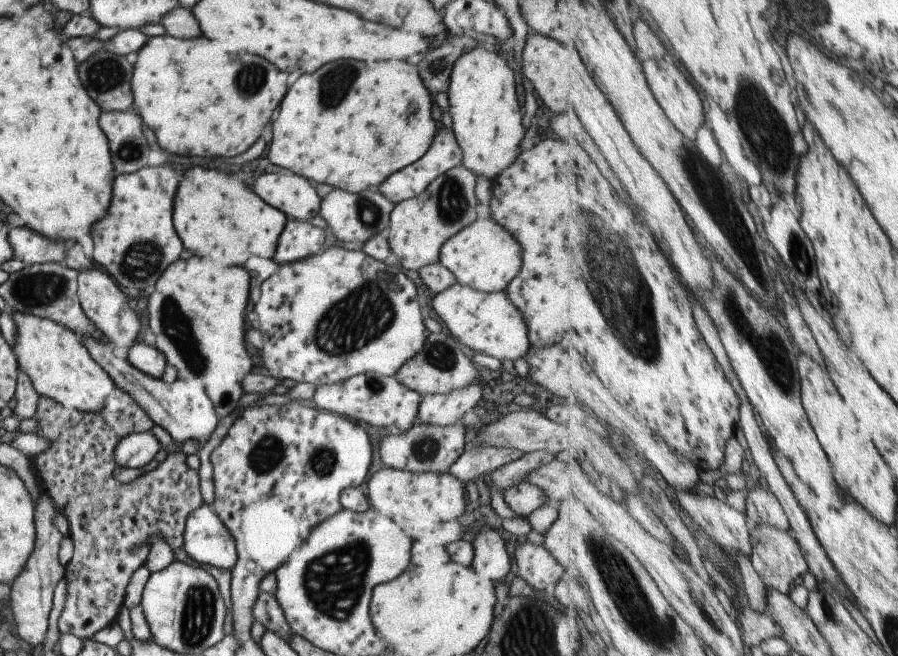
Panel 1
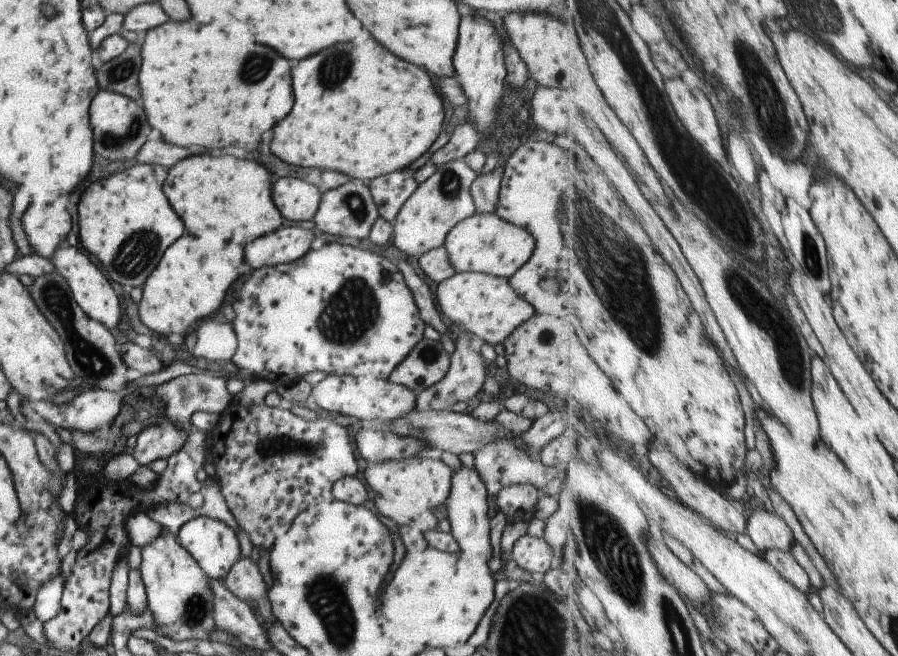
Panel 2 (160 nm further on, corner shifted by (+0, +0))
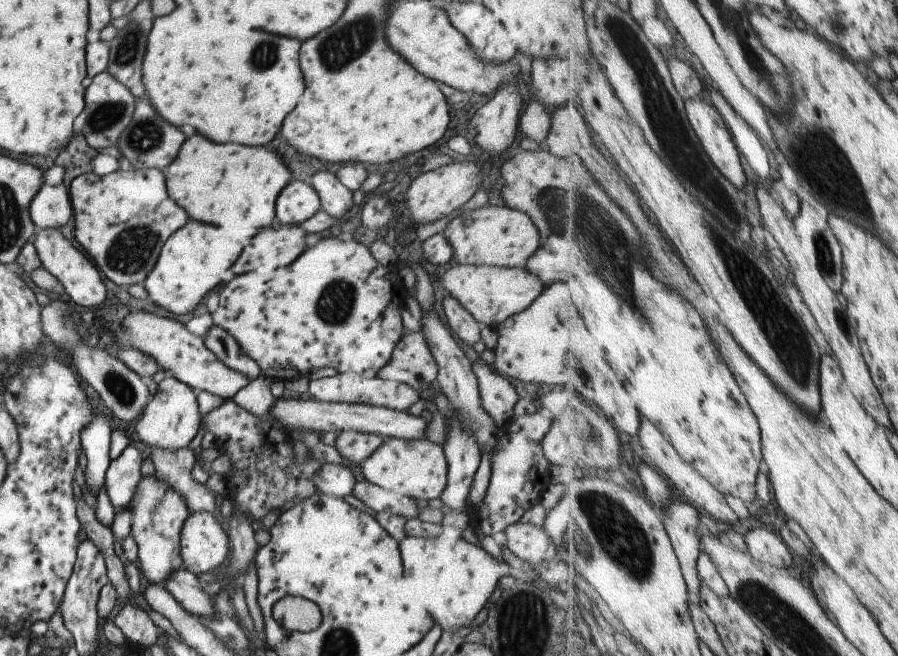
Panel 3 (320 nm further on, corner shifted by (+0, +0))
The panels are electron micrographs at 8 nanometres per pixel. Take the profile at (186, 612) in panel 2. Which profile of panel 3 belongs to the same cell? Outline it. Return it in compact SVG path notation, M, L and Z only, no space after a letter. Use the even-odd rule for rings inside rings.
M140 473L127 505L130 506L130 535L136 544L136 559L139 560L141 572L148 584L162 585L171 571L182 568L178 540L183 521L190 515L186 502L173 487L153 473L147 476Z

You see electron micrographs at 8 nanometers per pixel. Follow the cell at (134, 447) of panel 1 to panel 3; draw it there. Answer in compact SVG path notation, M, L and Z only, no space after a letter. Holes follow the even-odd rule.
M165 377L158 383L155 394L150 397L142 415L137 419L135 432L139 440L152 448L177 450L185 447L195 436L200 417L194 390L173 377Z

